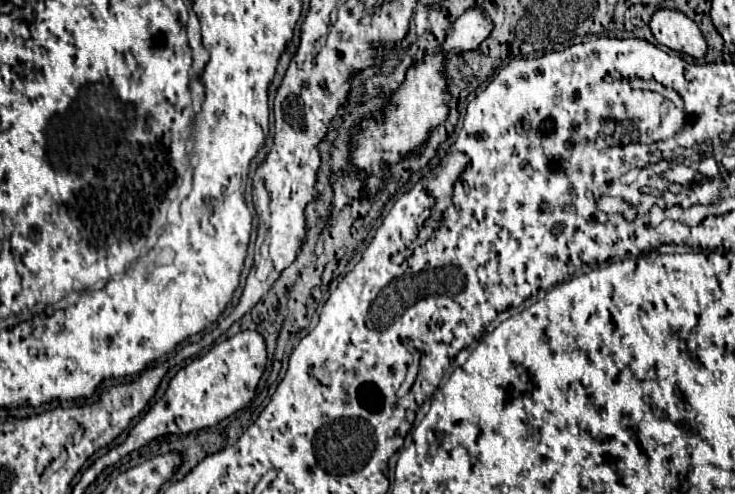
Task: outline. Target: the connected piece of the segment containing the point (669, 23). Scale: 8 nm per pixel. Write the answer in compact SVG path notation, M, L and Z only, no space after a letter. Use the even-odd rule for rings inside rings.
M659 9L651 17L651 33L653 37L679 53L687 53L695 59L701 59L707 51L707 43L693 19L677 9Z

